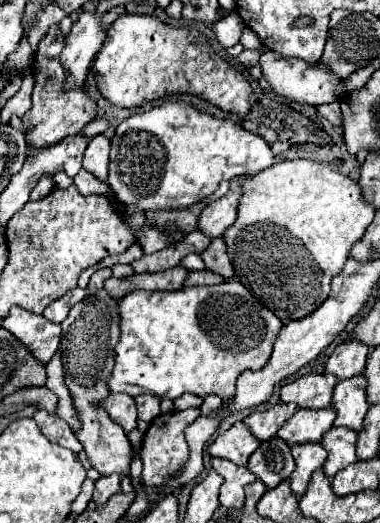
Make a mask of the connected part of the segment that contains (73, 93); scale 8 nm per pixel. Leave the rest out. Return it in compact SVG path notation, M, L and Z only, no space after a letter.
M52 26L44 40L38 46L38 52L34 54L36 64L36 86L32 92L32 108L22 116L22 132L26 136L26 142L34 146L34 150L42 150L48 146L58 144L66 136L80 134L80 130L94 120L96 108L90 100L88 92L82 88L74 88L70 92L62 92L62 84L66 80L66 72L60 64L60 52L64 46L64 34L58 30L58 26Z

